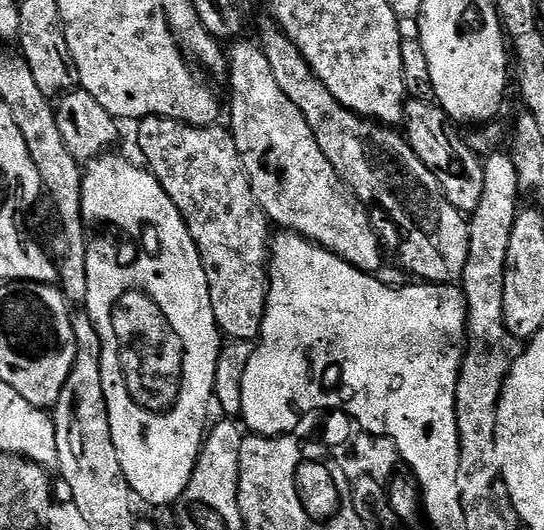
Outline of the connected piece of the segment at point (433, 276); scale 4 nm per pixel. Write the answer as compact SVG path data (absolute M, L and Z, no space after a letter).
M274 19L266 20L259 25L257 44L265 59L269 59L269 67L273 67L281 91L297 103L297 111L305 115L305 123L309 123L317 147L321 147L325 159L329 159L348 189L364 205L380 205L399 224L400 231L411 244L403 249L403 265L415 276L412 278L437 285L462 282L469 259L471 226L464 213L445 199L433 171L417 159L413 147L398 128L361 117L339 103L329 87L317 79L301 51L278 23Z

